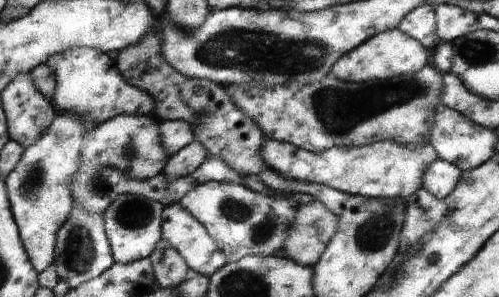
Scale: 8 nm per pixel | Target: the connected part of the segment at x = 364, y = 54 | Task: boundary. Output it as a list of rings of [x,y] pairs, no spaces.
[[[394,29],[377,34],[369,38],[364,45],[357,46],[352,53],[345,54],[333,66],[331,75],[343,79],[345,82],[366,83],[372,80],[383,80],[402,75],[417,75],[424,69],[429,56],[423,48],[423,44],[417,42],[403,31]]]

